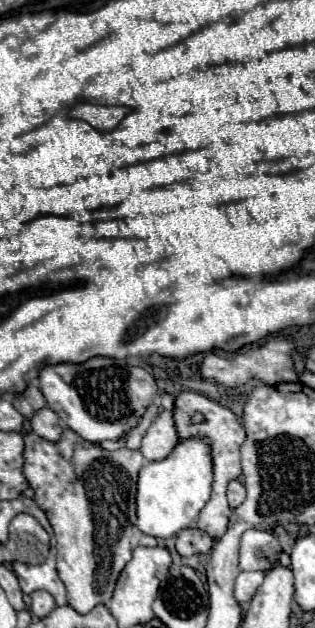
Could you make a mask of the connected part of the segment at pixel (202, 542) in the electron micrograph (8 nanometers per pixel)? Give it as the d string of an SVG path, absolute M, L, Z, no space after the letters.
M185 528L177 536L177 552L181 556L191 556L191 554L205 554L211 550L215 538L211 538L207 532L199 528Z

